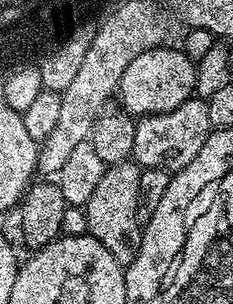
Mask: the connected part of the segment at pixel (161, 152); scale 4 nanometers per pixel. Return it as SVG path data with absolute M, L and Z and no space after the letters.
M199 98L182 102L182 106L169 112L141 116L135 121L135 125L131 159L141 169L161 168L171 174L190 166L190 162L194 162L194 158L198 156L198 150L206 146L208 135L214 131L206 103Z

